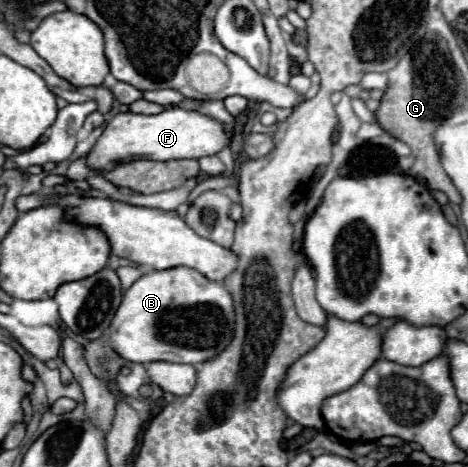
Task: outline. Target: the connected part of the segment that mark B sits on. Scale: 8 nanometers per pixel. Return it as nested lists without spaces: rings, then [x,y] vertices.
[[[190,267],[144,273],[126,293],[114,321],[108,345],[132,363],[204,363],[216,357],[234,335],[234,305],[230,293]]]

